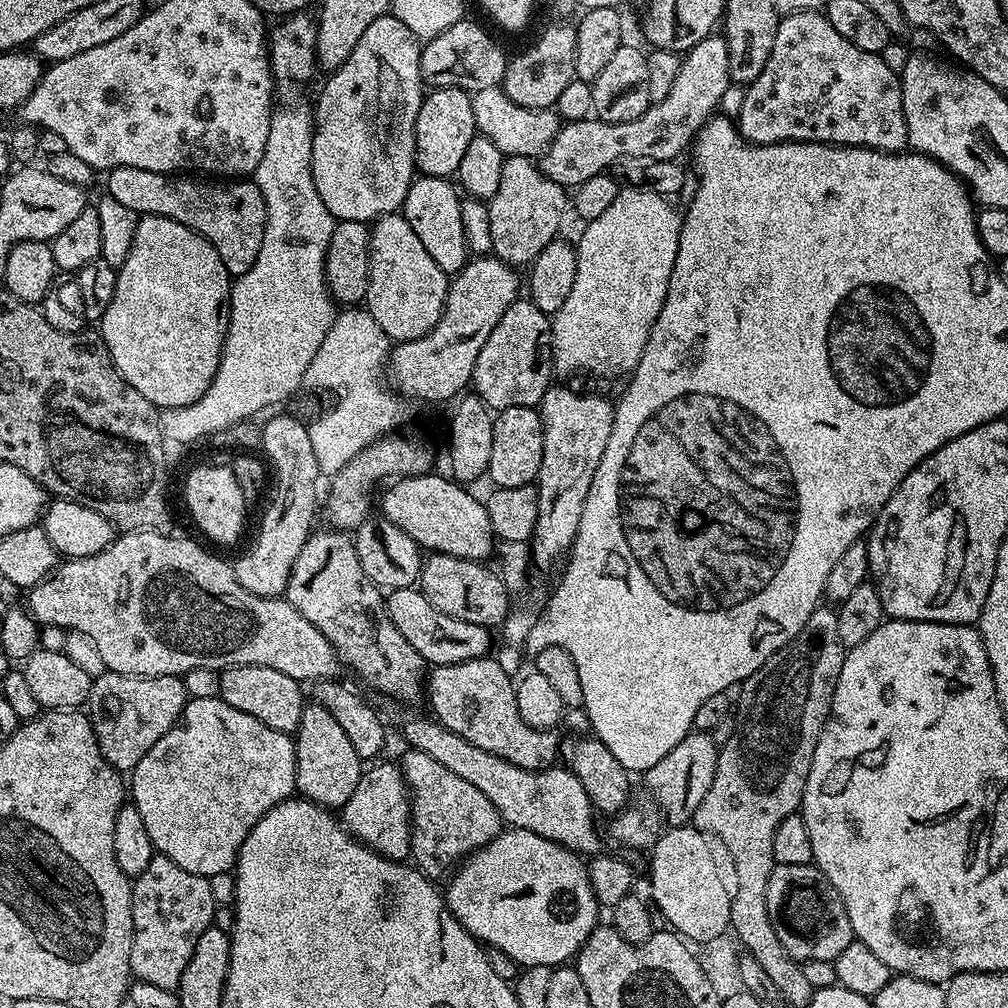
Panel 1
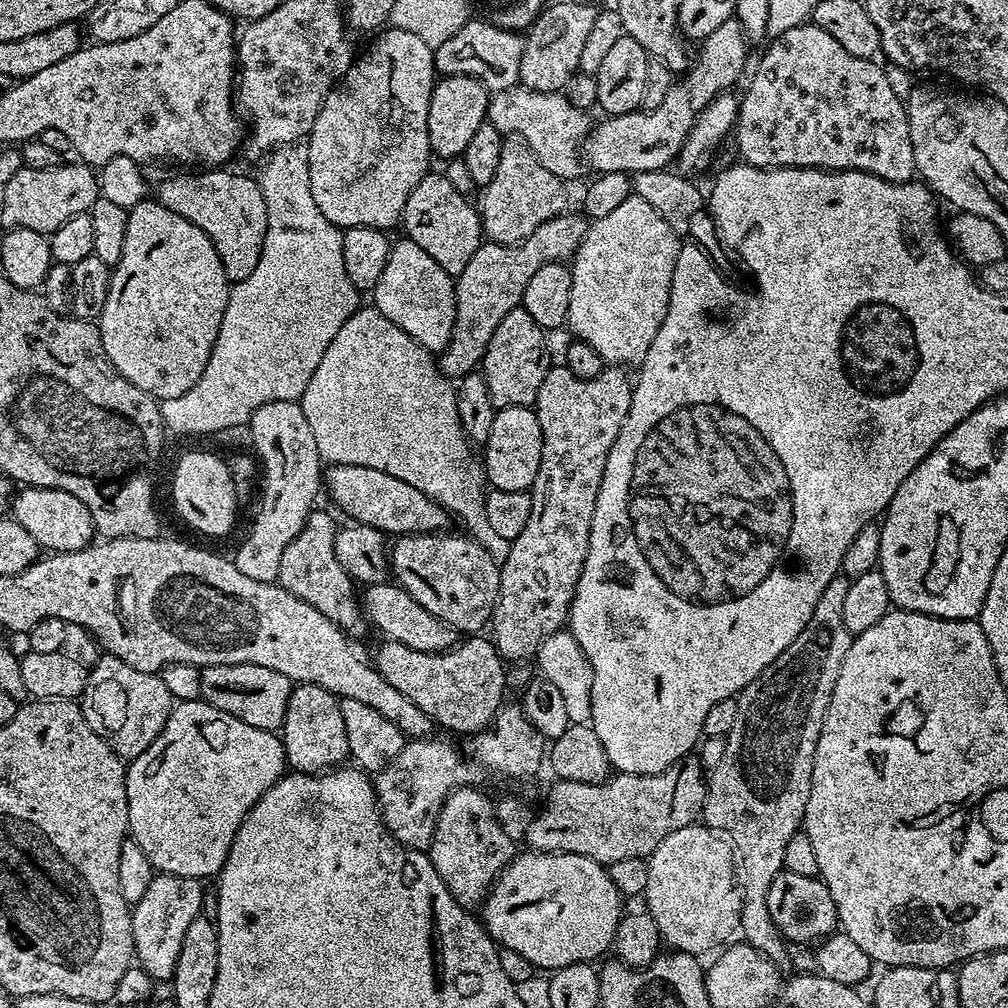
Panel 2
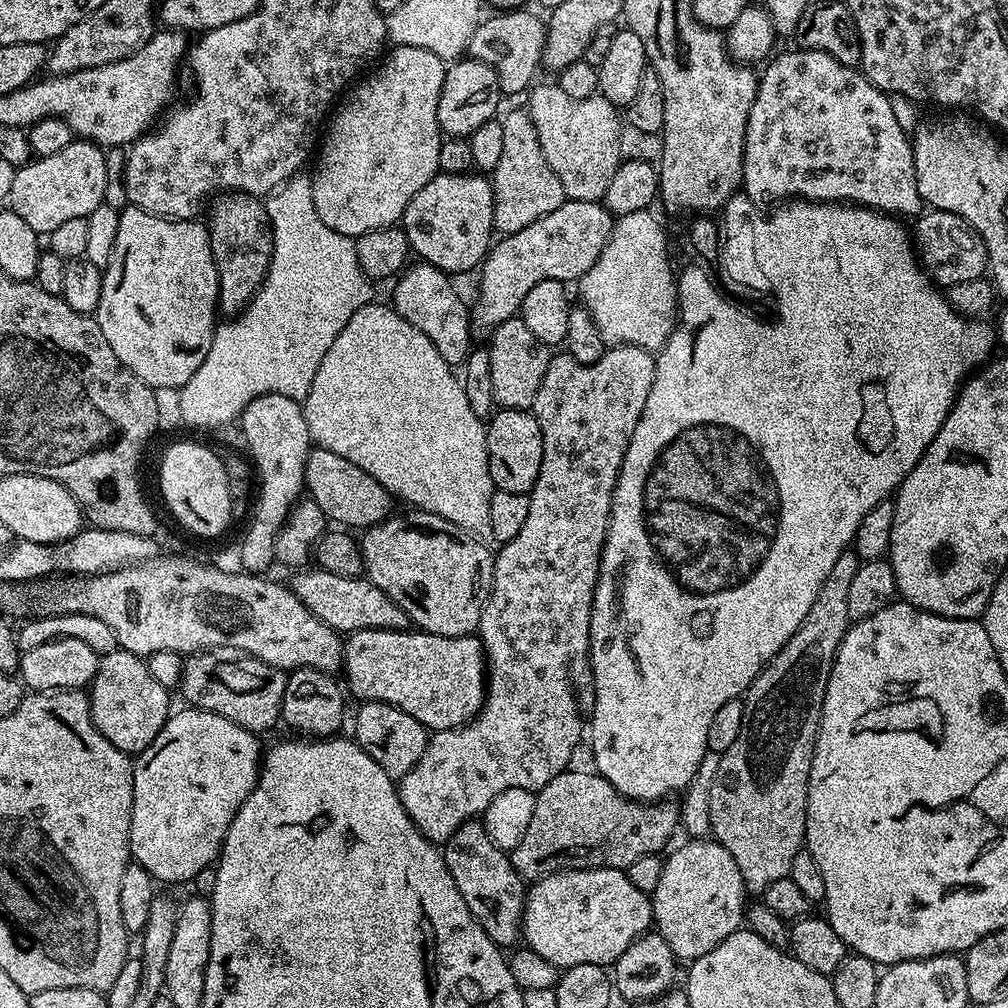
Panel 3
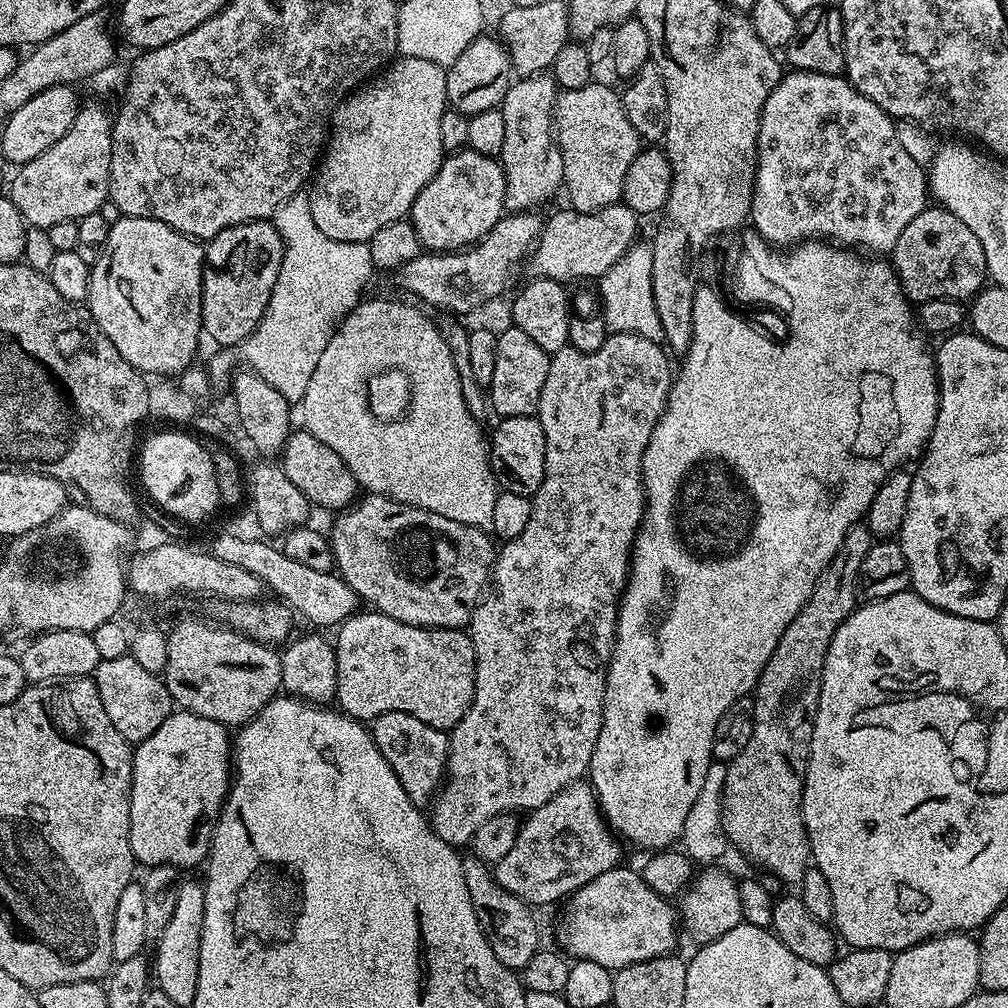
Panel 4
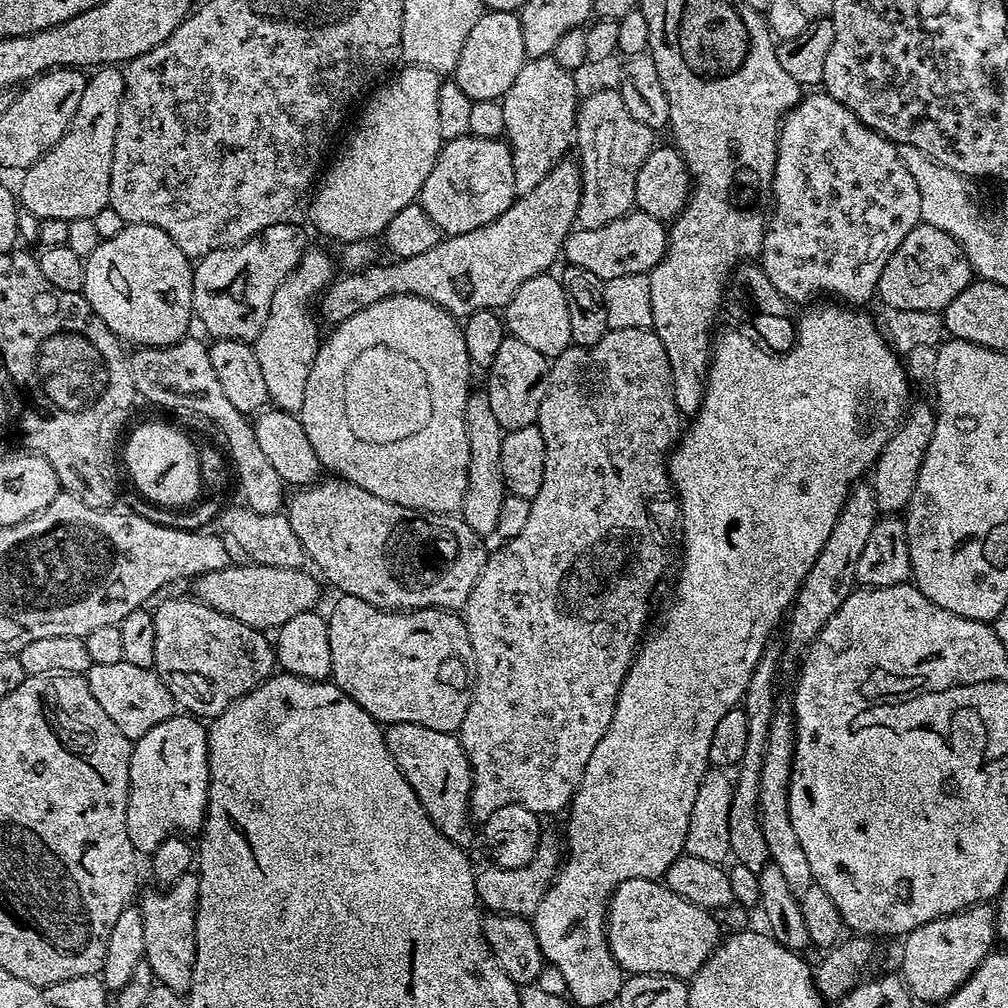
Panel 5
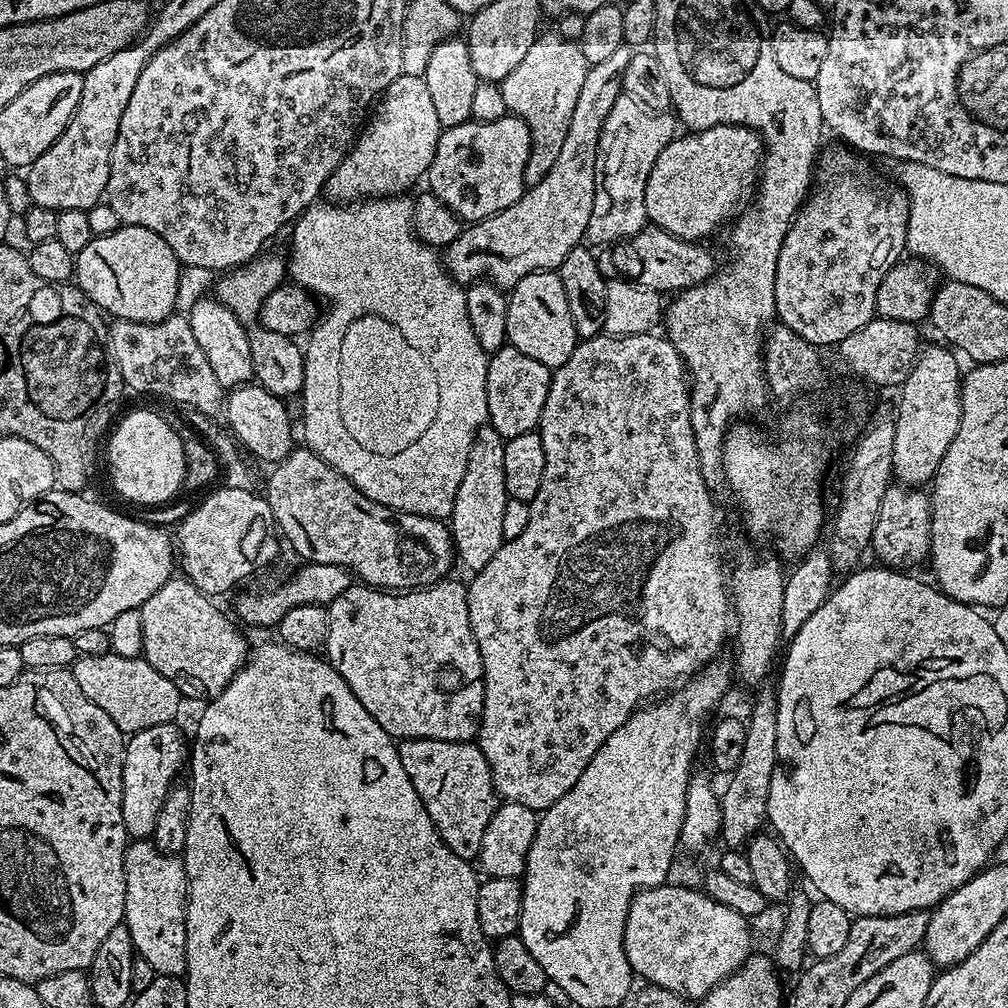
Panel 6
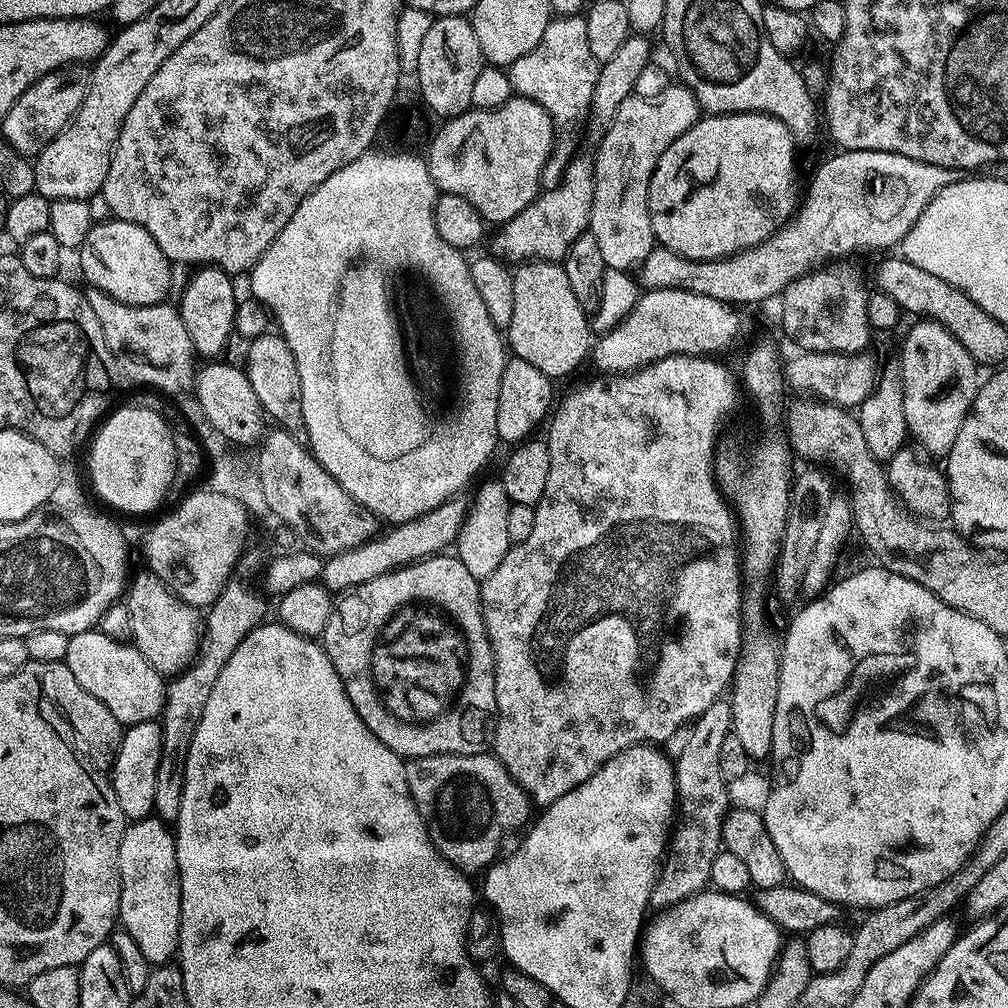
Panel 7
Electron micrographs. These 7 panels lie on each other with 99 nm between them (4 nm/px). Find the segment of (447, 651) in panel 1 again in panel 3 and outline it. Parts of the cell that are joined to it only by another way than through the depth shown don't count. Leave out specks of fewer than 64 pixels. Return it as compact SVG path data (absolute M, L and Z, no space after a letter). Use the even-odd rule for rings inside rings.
M315 566L305 567L291 573L292 592L304 603L306 610L322 622L326 622L336 632L351 634L358 630L398 630L405 631L410 621L406 610L394 602L387 592L378 590L366 578L360 576L339 576L323 572Z

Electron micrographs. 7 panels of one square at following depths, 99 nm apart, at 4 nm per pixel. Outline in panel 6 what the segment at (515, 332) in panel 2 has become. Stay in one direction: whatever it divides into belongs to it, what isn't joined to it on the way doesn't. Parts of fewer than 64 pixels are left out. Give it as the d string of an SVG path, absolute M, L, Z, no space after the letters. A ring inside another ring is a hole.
M505 346L491 353L486 370L486 406L488 424L498 430L503 440L518 438L518 434L537 431L542 410L546 406L546 394L550 394L553 369L542 362L522 354L522 350Z

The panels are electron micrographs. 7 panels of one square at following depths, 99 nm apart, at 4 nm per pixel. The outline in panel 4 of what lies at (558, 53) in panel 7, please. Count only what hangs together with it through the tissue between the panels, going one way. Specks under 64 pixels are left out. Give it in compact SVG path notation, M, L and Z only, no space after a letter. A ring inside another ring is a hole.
M551 75L526 76L517 79L508 87L504 102L499 107L502 118L506 121L506 138L498 159L506 176L504 207L509 213L539 209L539 204L546 203L556 191L558 193L561 191L564 183L564 159L554 135L554 109L557 95L556 81Z

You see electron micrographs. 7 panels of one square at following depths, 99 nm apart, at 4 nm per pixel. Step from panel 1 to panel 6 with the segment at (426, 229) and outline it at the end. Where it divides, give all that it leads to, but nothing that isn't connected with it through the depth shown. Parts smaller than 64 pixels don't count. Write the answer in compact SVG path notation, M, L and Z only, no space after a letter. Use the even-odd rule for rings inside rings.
M511 114L494 122L478 122L471 119L462 126L443 129L438 138L438 146L434 150L434 162L426 173L427 187L452 213L459 216L461 221L475 222L490 218L490 214L498 214L498 210L506 210L506 206L514 206L514 202L522 198L526 190L526 158L530 158L531 145L532 139L526 122Z

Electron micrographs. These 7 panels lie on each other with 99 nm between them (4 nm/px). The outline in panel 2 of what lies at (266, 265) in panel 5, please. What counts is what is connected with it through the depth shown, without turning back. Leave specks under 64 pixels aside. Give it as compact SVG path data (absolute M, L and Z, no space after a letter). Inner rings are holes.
M223 167L211 170L196 170L193 176L172 176L157 186L155 199L166 210L174 210L186 222L194 222L218 250L222 266L229 281L248 278L254 273L262 257L262 246L266 242L266 198L262 198L259 179L243 176L240 172L224 172Z

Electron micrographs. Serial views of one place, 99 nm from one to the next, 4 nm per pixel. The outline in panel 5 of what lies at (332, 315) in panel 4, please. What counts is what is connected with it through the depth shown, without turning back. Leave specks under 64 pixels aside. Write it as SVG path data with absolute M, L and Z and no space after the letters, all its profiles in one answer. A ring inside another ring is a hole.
M315 250L305 252L300 265L286 277L282 286L278 286L278 290L274 290L274 302L270 302L266 326L262 326L254 341L258 366L262 366L262 378L266 378L269 401L284 412L298 414L302 410L306 382L322 343L321 325L313 301L333 282L337 272L326 253Z

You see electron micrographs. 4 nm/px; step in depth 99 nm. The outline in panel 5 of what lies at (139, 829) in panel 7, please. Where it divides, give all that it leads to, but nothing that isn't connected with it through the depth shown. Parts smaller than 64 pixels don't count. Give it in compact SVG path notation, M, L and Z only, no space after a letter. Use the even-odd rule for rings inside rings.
M188 871L182 878L167 885L160 892L148 892L138 900L142 914L142 938L146 942L144 961L156 975L157 984L187 994L192 991L194 962L196 961L196 903L200 893L200 878Z

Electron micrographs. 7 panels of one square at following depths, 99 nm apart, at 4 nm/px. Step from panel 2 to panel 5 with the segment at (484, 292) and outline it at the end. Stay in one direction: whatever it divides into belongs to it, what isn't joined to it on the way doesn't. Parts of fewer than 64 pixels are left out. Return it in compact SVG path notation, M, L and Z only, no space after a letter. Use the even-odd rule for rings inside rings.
M633 210L614 222L606 222L601 228L577 227L566 238L563 259L573 268L590 270L602 281L638 276L651 272L652 268L662 262L668 249L668 228L665 221L650 214Z

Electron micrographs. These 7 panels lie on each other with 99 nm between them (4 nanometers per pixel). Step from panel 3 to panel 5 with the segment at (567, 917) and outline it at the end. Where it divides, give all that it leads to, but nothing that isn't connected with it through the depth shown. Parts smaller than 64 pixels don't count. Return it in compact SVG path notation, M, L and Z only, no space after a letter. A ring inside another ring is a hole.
M635 876L619 884L608 901L608 945L625 973L691 978L722 939L721 921L712 916L709 909L678 898L659 879Z

